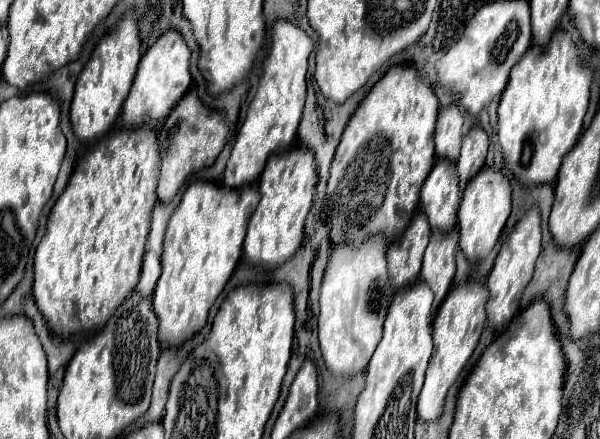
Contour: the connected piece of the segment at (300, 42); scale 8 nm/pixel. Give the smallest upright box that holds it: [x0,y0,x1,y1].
[223,20,313,188]

